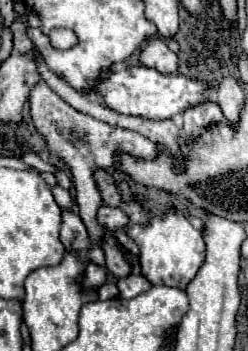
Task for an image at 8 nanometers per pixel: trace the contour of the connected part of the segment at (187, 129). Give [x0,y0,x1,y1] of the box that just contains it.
[182,100,222,138]

